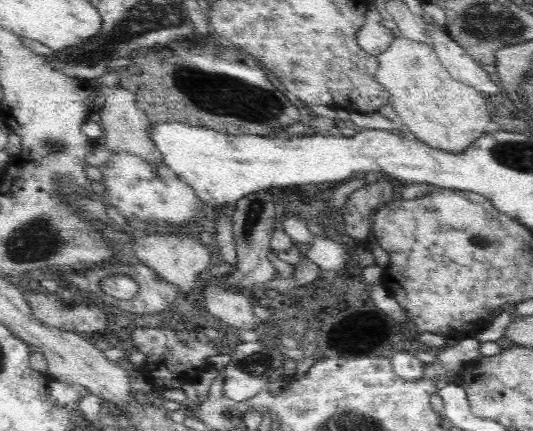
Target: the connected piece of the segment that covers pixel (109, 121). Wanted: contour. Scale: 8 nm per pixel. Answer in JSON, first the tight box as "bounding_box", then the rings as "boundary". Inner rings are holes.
{"bounding_box":[97,85,162,173],"boundary":[[[98,85],[97,90],[104,94],[104,106],[100,113],[100,118],[104,132],[104,146],[110,153],[132,153],[134,156],[150,164],[150,167],[158,173],[159,167],[162,165],[161,152],[157,150],[149,137],[151,129],[150,119],[138,103],[136,103],[136,95],[126,88],[120,86]]]}

